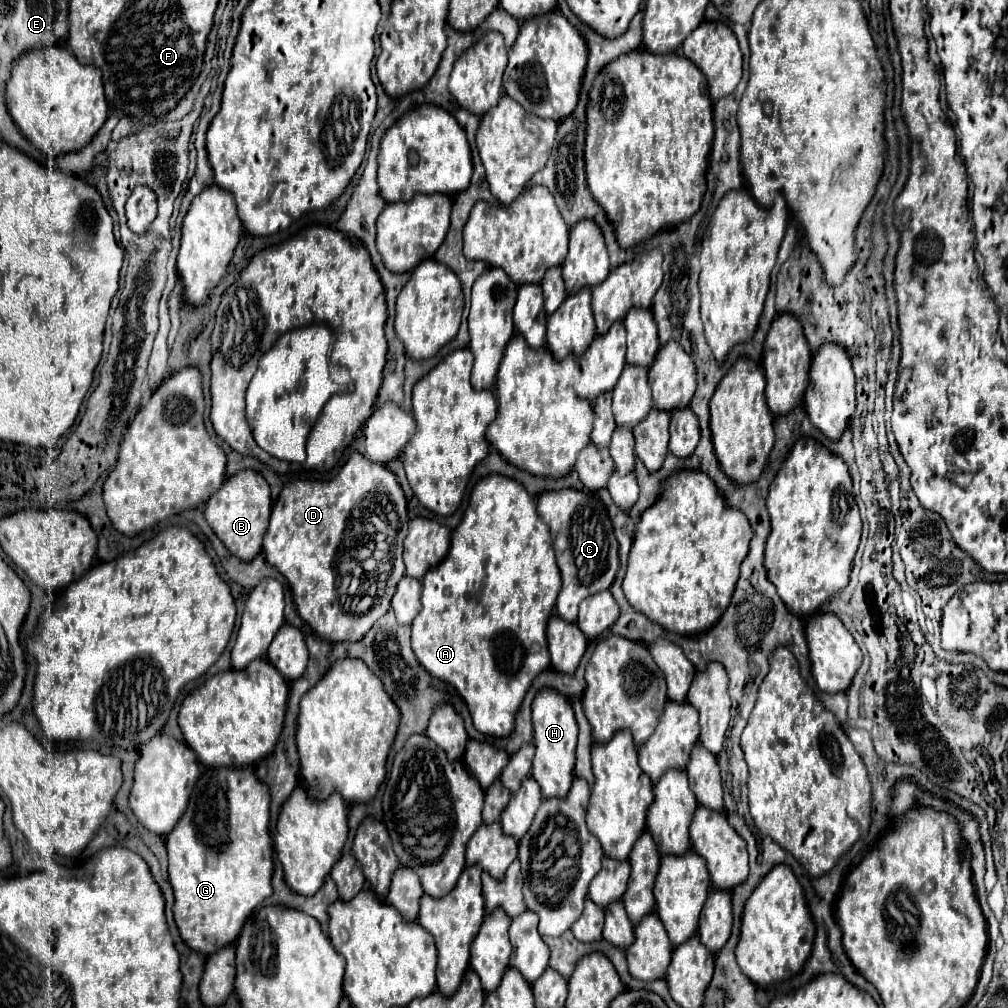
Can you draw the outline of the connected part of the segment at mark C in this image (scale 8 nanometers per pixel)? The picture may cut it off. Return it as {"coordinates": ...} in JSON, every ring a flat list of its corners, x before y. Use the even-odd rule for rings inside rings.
{"coordinates":[[554,490,538,498,538,514,548,524,556,562,562,572,562,590,556,600,556,614,566,622,576,622,578,604,602,590,608,590,618,572,618,540,612,522,596,492,588,490]]}

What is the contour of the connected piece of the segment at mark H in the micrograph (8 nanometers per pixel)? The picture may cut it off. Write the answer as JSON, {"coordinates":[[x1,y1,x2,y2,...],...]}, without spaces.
{"coordinates":[[542,688,532,704,532,724,536,748,532,760,532,776,540,784,544,798,564,798,574,778,574,750,578,736,578,724,570,700,554,688]]}

